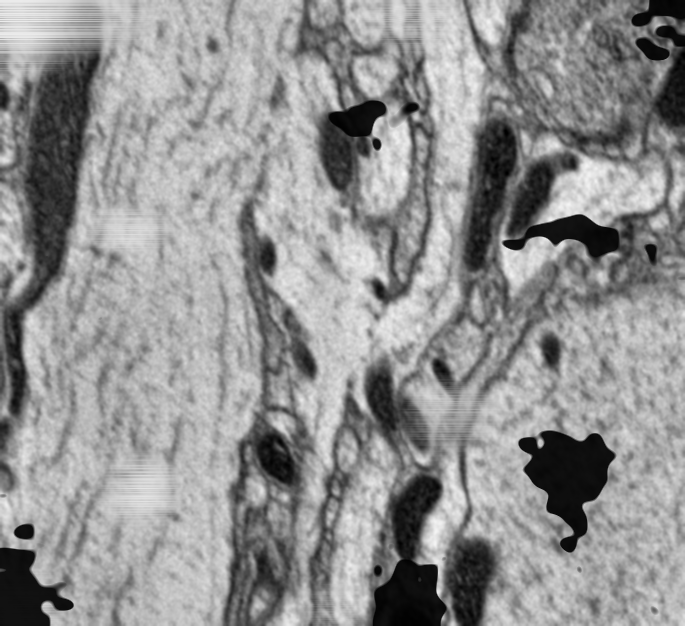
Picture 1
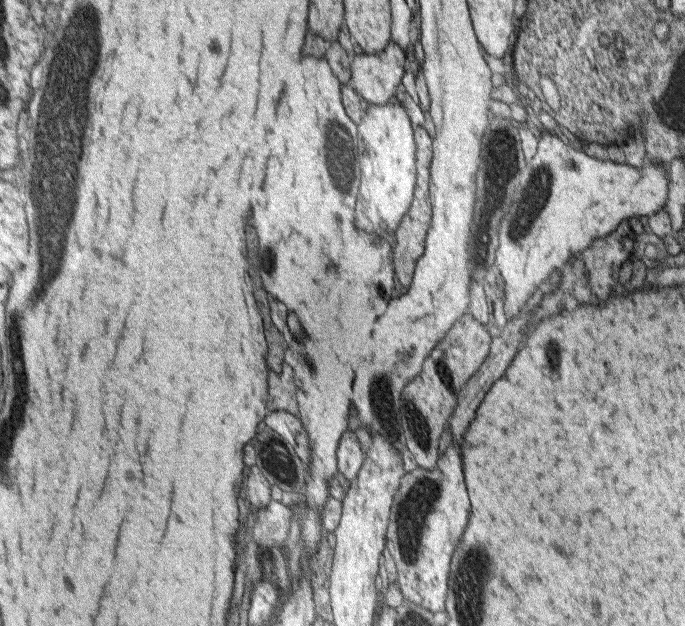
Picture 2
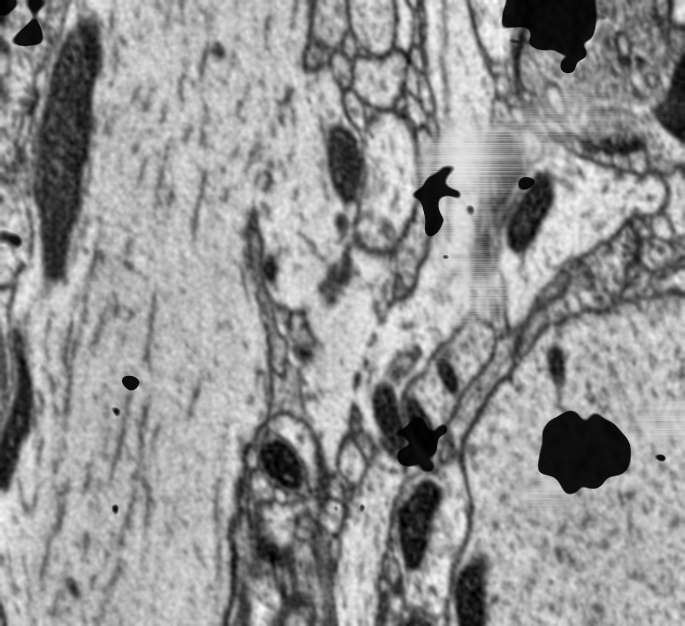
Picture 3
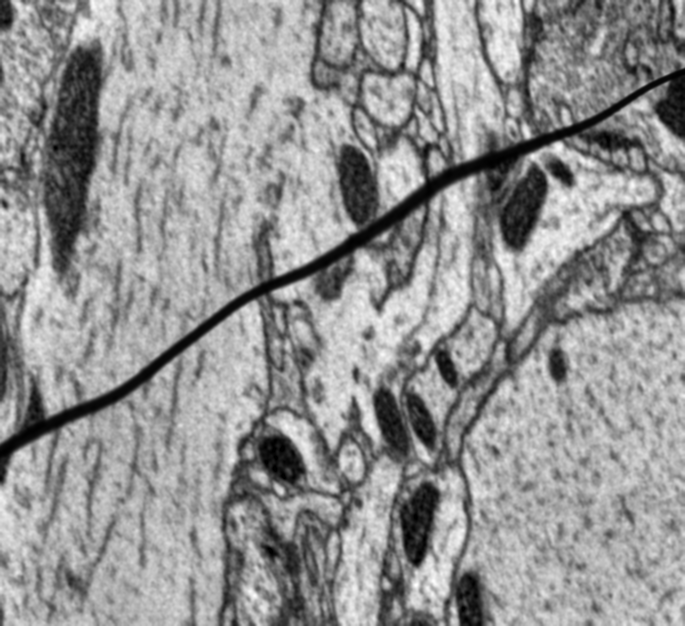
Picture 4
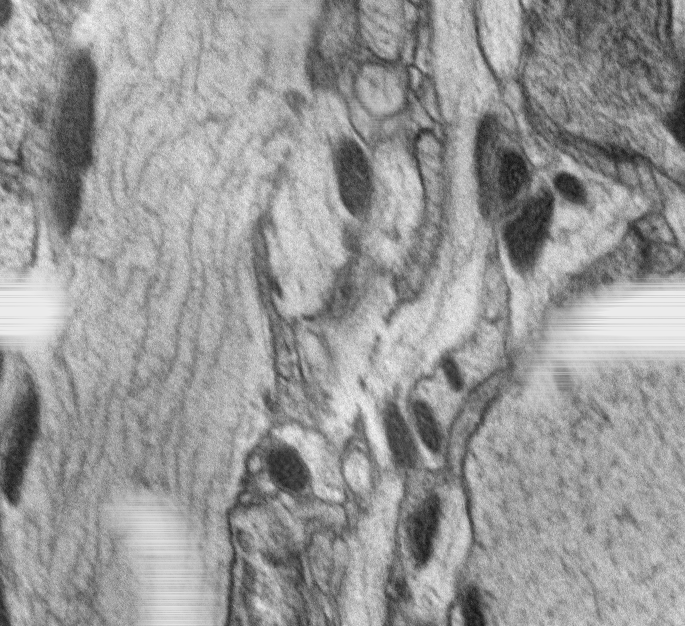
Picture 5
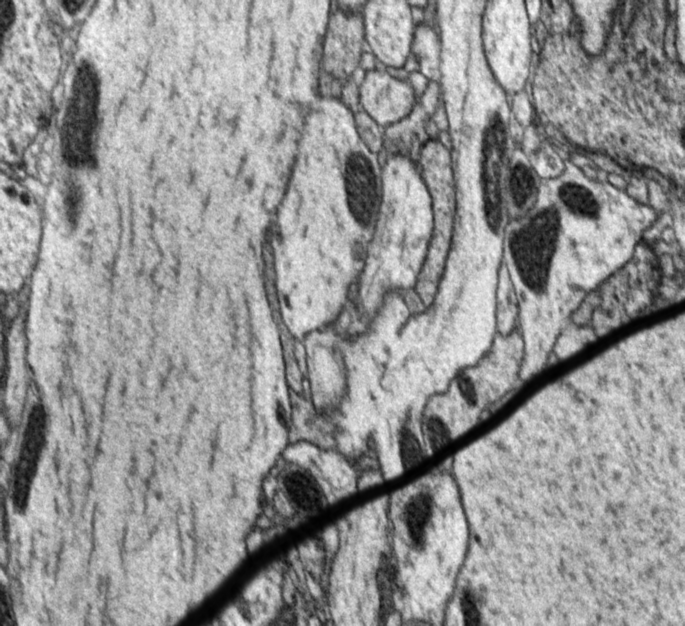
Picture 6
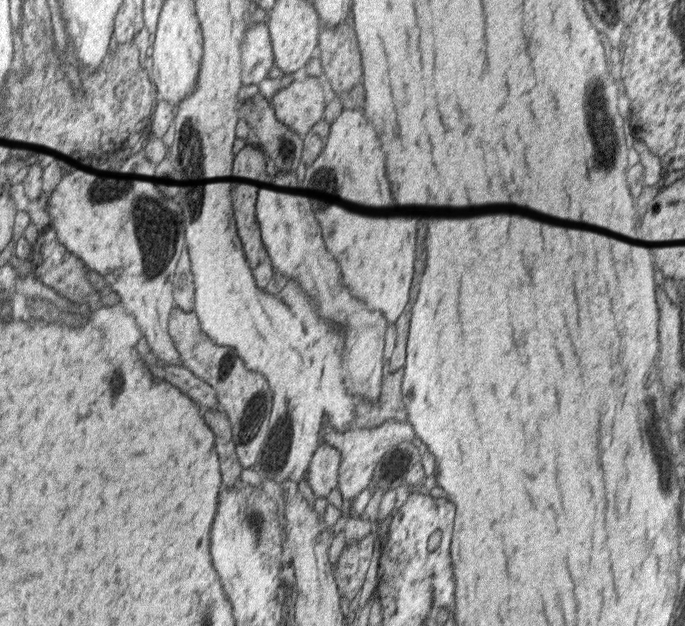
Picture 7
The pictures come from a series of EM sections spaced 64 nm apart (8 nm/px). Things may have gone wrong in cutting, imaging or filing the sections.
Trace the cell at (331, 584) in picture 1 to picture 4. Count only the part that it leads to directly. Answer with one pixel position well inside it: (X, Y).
(365, 532)

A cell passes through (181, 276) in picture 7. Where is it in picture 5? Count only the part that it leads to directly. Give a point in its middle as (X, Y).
(492, 297)

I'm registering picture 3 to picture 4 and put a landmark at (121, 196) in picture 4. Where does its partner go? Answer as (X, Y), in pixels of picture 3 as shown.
(117, 188)

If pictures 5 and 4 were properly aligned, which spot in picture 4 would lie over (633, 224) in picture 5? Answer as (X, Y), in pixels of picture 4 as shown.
(628, 215)

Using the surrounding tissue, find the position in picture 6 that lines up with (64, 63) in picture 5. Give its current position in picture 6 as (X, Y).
(67, 67)

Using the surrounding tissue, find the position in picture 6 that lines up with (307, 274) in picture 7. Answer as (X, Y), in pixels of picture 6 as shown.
(386, 296)

